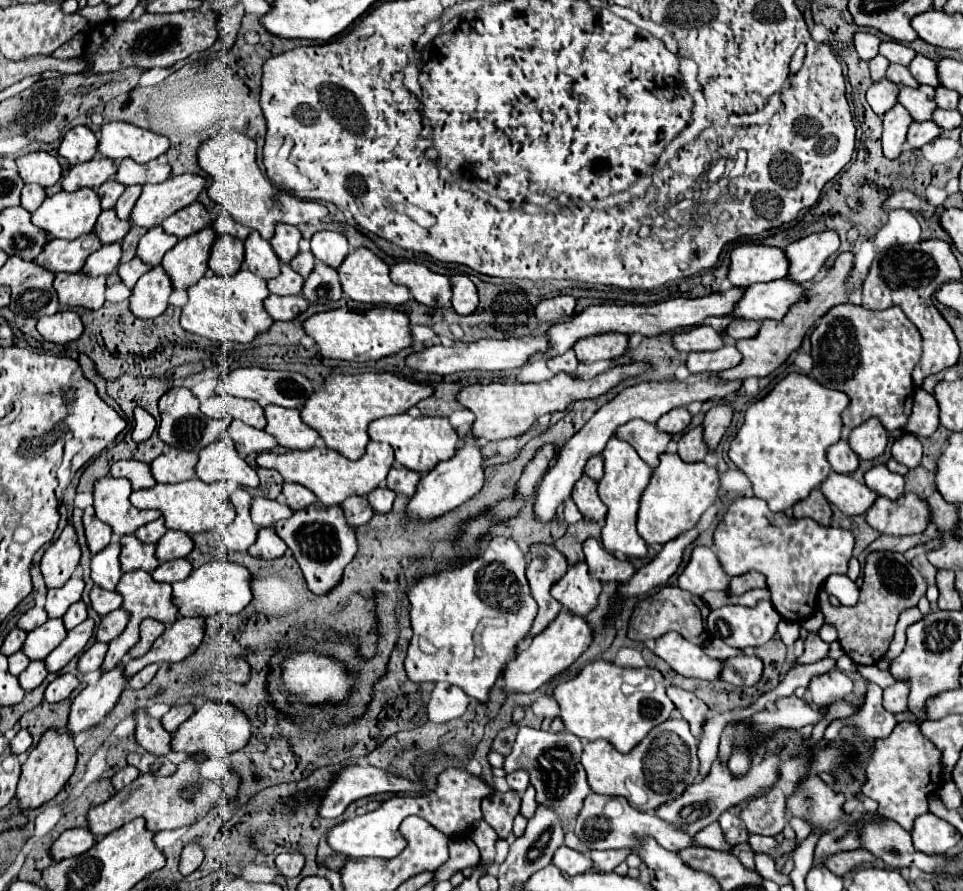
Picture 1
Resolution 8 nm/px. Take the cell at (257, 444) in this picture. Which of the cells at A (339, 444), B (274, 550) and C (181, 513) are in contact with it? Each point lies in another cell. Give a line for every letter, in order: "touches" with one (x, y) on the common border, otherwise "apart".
A: apart
B: apart
C: apart

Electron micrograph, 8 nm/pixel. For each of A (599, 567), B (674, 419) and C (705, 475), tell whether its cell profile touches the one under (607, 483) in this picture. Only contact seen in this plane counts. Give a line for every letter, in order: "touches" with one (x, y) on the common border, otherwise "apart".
A: touches (605, 548)
B: apart
C: touches (638, 511)

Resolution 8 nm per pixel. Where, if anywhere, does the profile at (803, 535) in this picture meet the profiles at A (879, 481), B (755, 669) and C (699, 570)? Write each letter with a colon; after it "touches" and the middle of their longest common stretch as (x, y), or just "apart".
A: apart
B: apart
C: touches (720, 563)

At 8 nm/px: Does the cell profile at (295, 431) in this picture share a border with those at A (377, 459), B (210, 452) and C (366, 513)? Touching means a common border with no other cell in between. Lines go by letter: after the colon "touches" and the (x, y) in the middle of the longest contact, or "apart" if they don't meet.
A: touches (303, 449)
B: apart
C: apart

